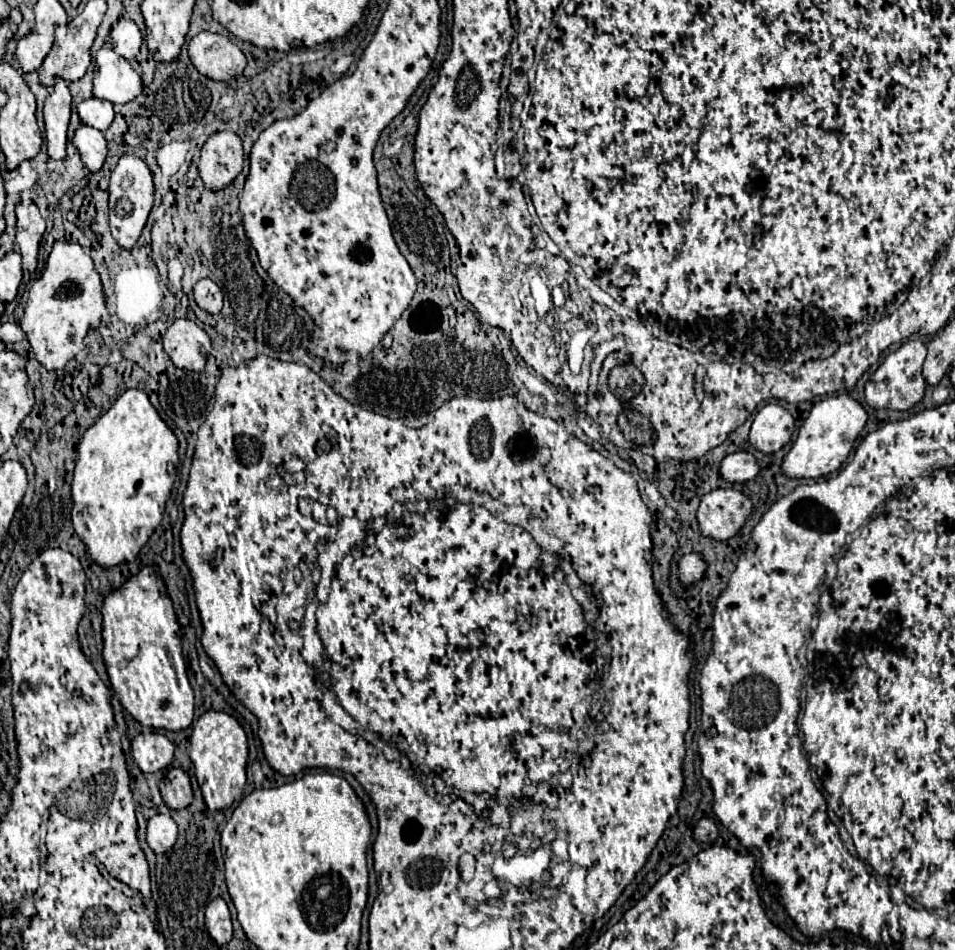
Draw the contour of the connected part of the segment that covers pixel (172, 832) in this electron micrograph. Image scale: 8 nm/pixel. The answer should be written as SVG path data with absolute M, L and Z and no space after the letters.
M155 815L147 825L147 843L159 855L171 849L177 841L177 825L169 815Z

